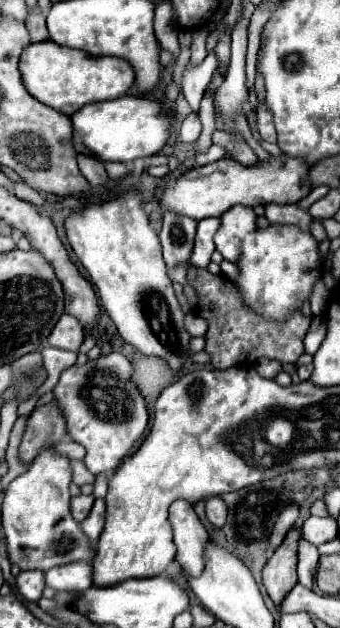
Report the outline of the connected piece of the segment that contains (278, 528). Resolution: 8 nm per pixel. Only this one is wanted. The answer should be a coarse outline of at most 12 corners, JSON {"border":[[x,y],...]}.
{"border":[[287,506],[279,514],[271,534],[271,546],[283,542],[285,534],[293,528],[297,506]]}

